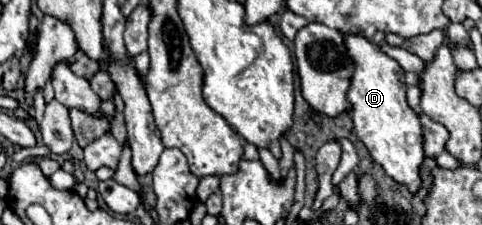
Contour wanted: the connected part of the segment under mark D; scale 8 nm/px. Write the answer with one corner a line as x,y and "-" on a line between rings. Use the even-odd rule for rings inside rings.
347,35
347,51
355,63
355,75
347,93
347,99
353,105
351,117
355,131
369,149
371,157
385,169
385,173
399,185
405,185
409,193
417,193
423,185
423,123
419,113
407,103
405,71
395,59
381,53
379,47
365,37

